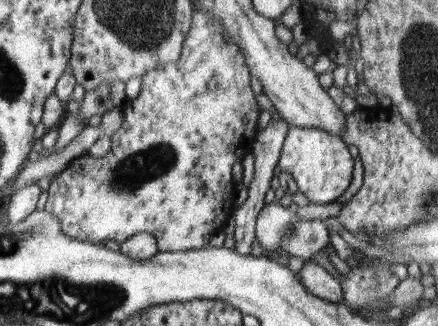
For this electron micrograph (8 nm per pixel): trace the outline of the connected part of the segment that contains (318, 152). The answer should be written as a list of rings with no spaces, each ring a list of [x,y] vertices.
[[[291,127],[284,140],[278,169],[292,176],[299,191],[310,203],[334,203],[350,186],[355,160],[345,142],[322,129]]]

